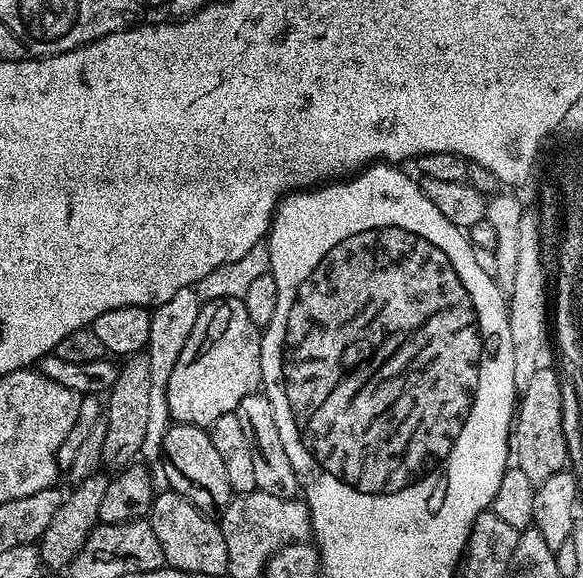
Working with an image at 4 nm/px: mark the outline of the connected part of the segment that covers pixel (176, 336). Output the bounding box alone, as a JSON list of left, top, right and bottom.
[140,287,202,465]

